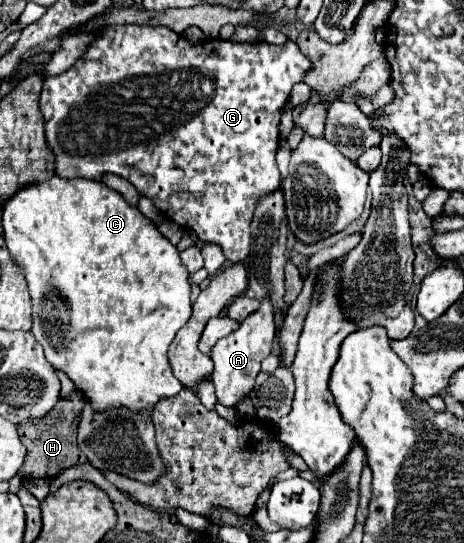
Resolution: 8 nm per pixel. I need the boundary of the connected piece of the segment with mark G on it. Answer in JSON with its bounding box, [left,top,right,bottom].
[41,26,311,262]

